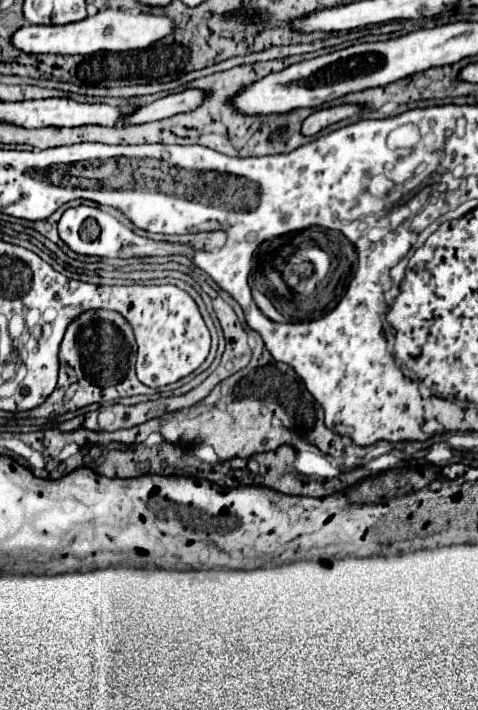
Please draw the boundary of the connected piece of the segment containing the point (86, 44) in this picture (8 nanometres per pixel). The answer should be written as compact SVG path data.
M104 9L94 17L86 17L68 25L24 25L14 31L10 43L28 53L56 53L56 55L90 55L98 51L130 51L130 49L146 49L154 41L170 35L174 31L174 23L168 17L158 17L150 13L130 13L130 11L114 11Z

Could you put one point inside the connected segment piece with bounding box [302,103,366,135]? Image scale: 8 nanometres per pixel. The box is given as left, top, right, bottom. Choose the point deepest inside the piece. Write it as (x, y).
(318, 120)

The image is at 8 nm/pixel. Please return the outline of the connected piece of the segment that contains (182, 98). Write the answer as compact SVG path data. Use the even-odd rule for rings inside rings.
M186 89L182 93L172 93L162 99L152 101L150 105L136 107L130 115L124 115L116 125L140 125L140 123L150 123L158 119L172 117L176 113L184 113L190 109L196 109L202 103L204 93L198 89Z

